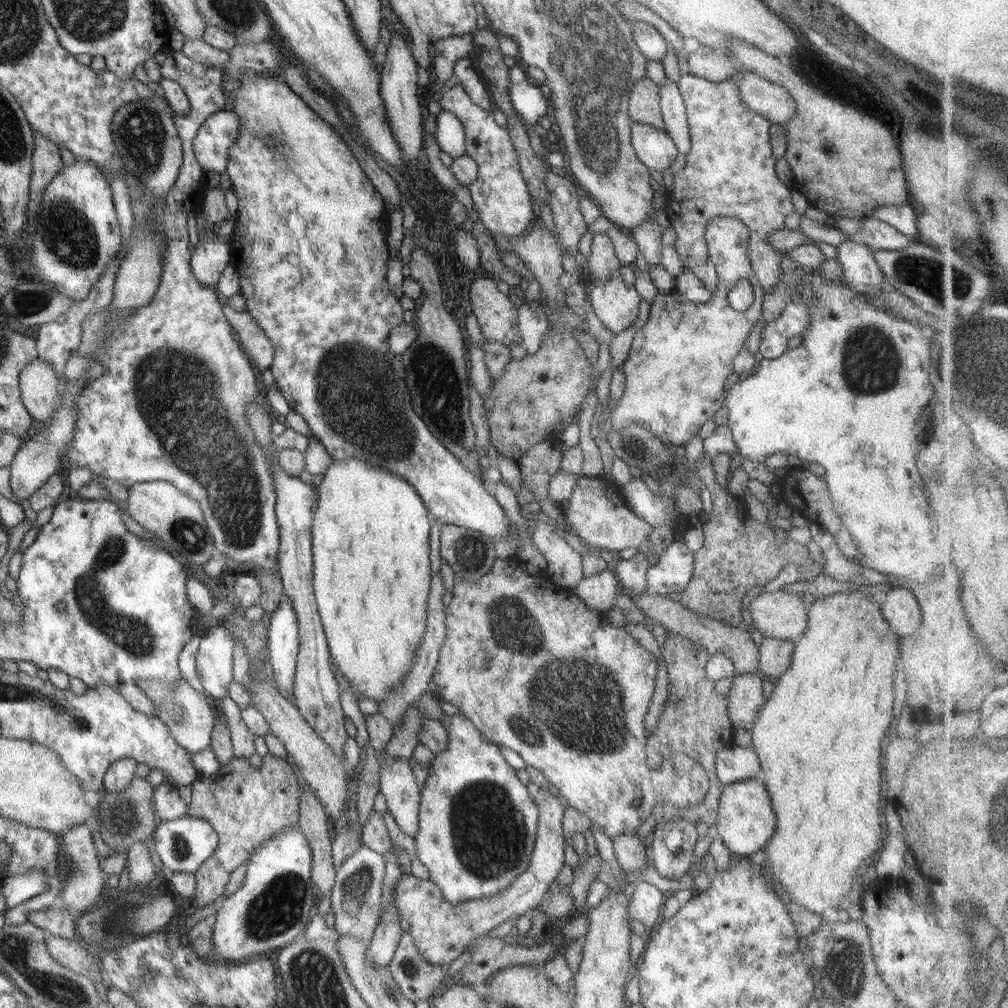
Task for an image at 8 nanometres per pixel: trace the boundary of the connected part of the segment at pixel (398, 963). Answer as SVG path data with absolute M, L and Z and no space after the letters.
M402 932L402 937L400 937L400 941L398 941L398 949L396 949L394 959L391 960L391 964L388 965L388 968L394 980L398 983L400 990L411 1001L426 1000L430 998L430 996L439 993L439 991L445 987L445 985L442 985L442 981L446 978L448 967L433 965L431 962L422 958L409 932Z

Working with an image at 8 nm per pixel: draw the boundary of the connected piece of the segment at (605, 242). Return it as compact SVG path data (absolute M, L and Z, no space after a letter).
M604 232L593 233L591 255L587 257L587 261L591 277L597 283L611 280L622 267L610 237Z

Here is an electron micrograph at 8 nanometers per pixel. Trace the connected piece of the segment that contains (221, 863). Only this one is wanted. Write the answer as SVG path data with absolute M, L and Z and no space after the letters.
M269 752L263 757L261 768L254 768L249 759L235 756L216 774L200 774L192 783L192 801L187 814L211 824L219 836L214 854L195 873L197 886L194 900L198 908L224 897L231 874L248 862L255 848L264 840L286 832L299 822L302 788L297 773L289 759L281 759Z

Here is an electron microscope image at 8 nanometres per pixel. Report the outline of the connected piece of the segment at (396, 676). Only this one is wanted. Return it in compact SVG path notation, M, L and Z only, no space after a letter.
M349 459L344 461L332 462L332 465L324 472L324 478L318 486L316 487L316 492L318 493L317 504L315 507L315 511L313 514L313 526L311 531L311 545L312 545L312 554L313 554L313 589L314 596L317 602L317 609L321 618L321 623L323 626L323 631L325 632L327 638L327 645L330 649L331 663L336 664L338 666L338 671L344 675L346 681L350 681L350 684L354 686L354 690L358 690L364 698L370 698L370 700L374 700L377 702L380 709L380 704L383 700L385 700L385 696L387 692L393 688L393 686L398 686L403 682L402 679L410 673L410 667L415 659L416 651L418 650L419 644L423 642L423 634L425 633L425 628L427 627L427 614L428 614L428 597L430 594L430 585L431 585L431 576L433 575L433 570L431 569L431 560L429 557L429 536L431 532L431 524L428 521L428 509L425 507L425 504L422 502L422 499L417 495L417 492L412 488L412 485L404 480L401 477L396 477L396 475L392 475L390 471L386 471L386 469L382 469L380 467L374 467L372 465L368 465L368 463L357 460L357 459Z

